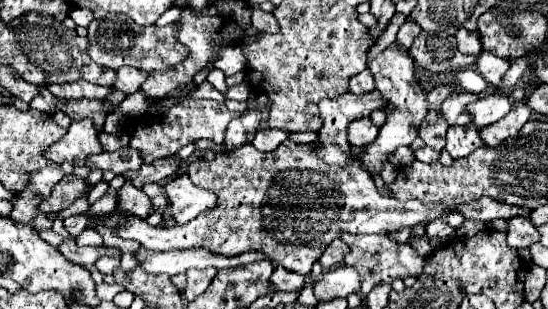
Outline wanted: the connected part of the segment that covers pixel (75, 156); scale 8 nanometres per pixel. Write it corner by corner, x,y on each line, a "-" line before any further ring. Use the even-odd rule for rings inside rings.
81,119
81,121
73,121
71,127
67,129
67,135
61,137
57,143
53,143
53,145
49,147
49,155
45,155
45,151
43,151
43,157
49,159
49,161
53,161
53,163
59,163
59,165
61,165
61,163
83,165
89,155
101,153
101,151
103,151
103,149
101,149
101,143
99,143
99,139
97,139
97,129
93,127
93,123
89,123
89,119

